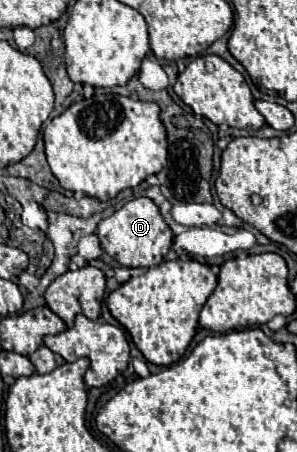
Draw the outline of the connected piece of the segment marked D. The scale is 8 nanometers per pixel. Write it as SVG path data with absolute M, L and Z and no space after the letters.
M134 198L112 216L104 218L96 228L96 236L102 250L126 268L152 268L160 264L164 260L164 254L172 248L174 240L172 230L162 220L158 206L150 198Z

